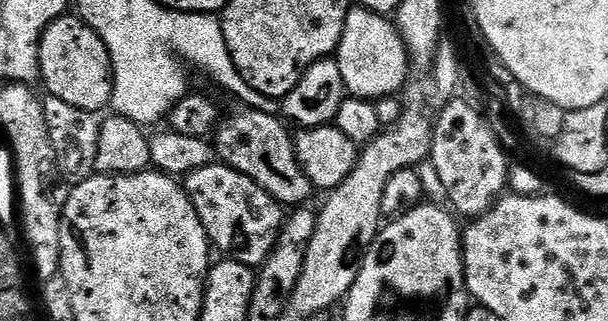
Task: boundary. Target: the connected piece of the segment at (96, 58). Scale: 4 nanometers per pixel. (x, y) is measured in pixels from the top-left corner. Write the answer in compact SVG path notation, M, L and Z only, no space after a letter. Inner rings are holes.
M57 19L43 31L39 39L37 72L43 75L43 84L48 94L60 100L60 105L75 108L84 114L99 112L111 102L113 77L108 57L99 37L90 28L78 19L67 19Z

